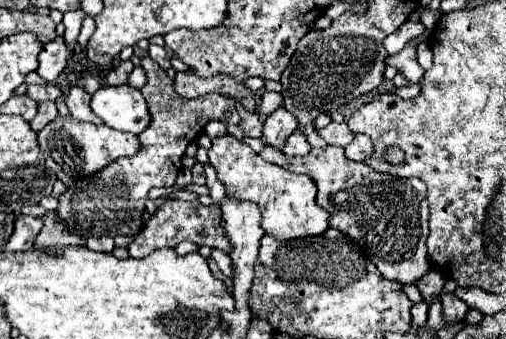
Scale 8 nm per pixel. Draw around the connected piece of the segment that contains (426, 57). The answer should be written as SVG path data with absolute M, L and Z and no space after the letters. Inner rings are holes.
M420 42L420 44L418 44L418 64L420 64L424 70L430 70L430 68L432 68L432 50L428 48L426 42Z

